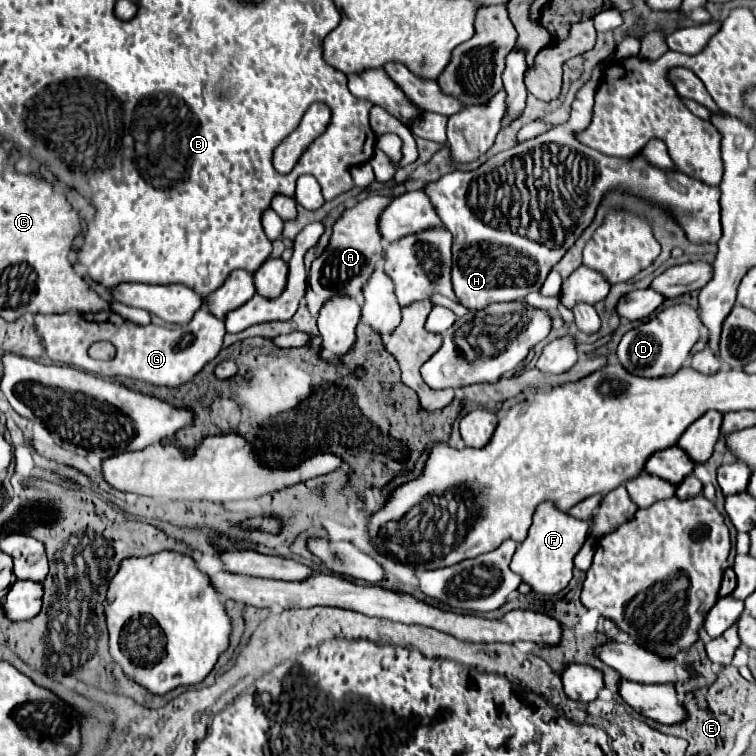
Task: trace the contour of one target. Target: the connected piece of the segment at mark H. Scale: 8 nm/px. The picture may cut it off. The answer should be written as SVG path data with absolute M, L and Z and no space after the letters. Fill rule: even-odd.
M602 63L598 64L589 81L576 93L568 123L494 155L474 171L448 173L442 179L426 185L426 195L454 237L452 283L460 305L468 309L484 309L490 303L508 303L538 291L550 269L592 223L602 195L616 187L652 199L666 209L670 207L672 215L678 219L692 243L718 241L720 187L708 187L706 183L696 181L684 173L660 171L652 165L646 165L642 155L636 155L634 159L608 157L576 139L576 133L588 127L588 119L592 119L594 91L603 77L603 66ZM504 179L508 179L512 195L514 187L528 187L534 219L532 223L540 223L540 237L520 237L518 233L506 229L494 229L472 211L468 203L470 187L478 183L478 193L474 191L474 197L496 197L498 189L504 187Z

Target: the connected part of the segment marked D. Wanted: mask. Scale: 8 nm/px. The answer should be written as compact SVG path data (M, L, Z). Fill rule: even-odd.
M672 305L660 311L650 323L642 323L622 337L616 349L618 361L628 373L634 373L638 377L670 377L686 363L690 349L700 337L700 327L702 323L692 307Z

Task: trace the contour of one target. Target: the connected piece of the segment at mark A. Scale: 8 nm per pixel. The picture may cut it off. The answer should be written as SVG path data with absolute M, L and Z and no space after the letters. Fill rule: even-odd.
M372 195L364 201L360 201L356 207L344 211L344 215L334 225L332 241L328 249L312 263L310 275L308 275L308 289L306 289L306 301L312 317L318 317L324 301L332 297L352 297L356 301L362 299L362 285L370 279L370 273L376 269L376 265L384 257L382 247L382 235L378 229L378 221L386 205L390 205L392 197L380 197Z

